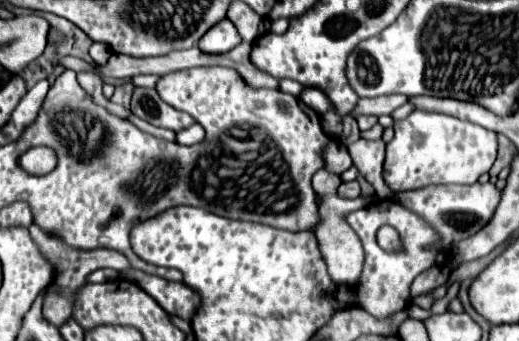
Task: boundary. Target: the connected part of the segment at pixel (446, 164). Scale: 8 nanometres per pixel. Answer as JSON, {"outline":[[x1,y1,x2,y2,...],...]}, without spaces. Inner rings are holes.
{"outline":[[414,110,408,118,394,122,394,140,386,146,386,162,384,162,384,182,392,192,416,190,430,184,472,184,484,172,488,172,498,156,498,138,496,132,486,130,478,124,458,120,446,114,434,114,424,110]]}

